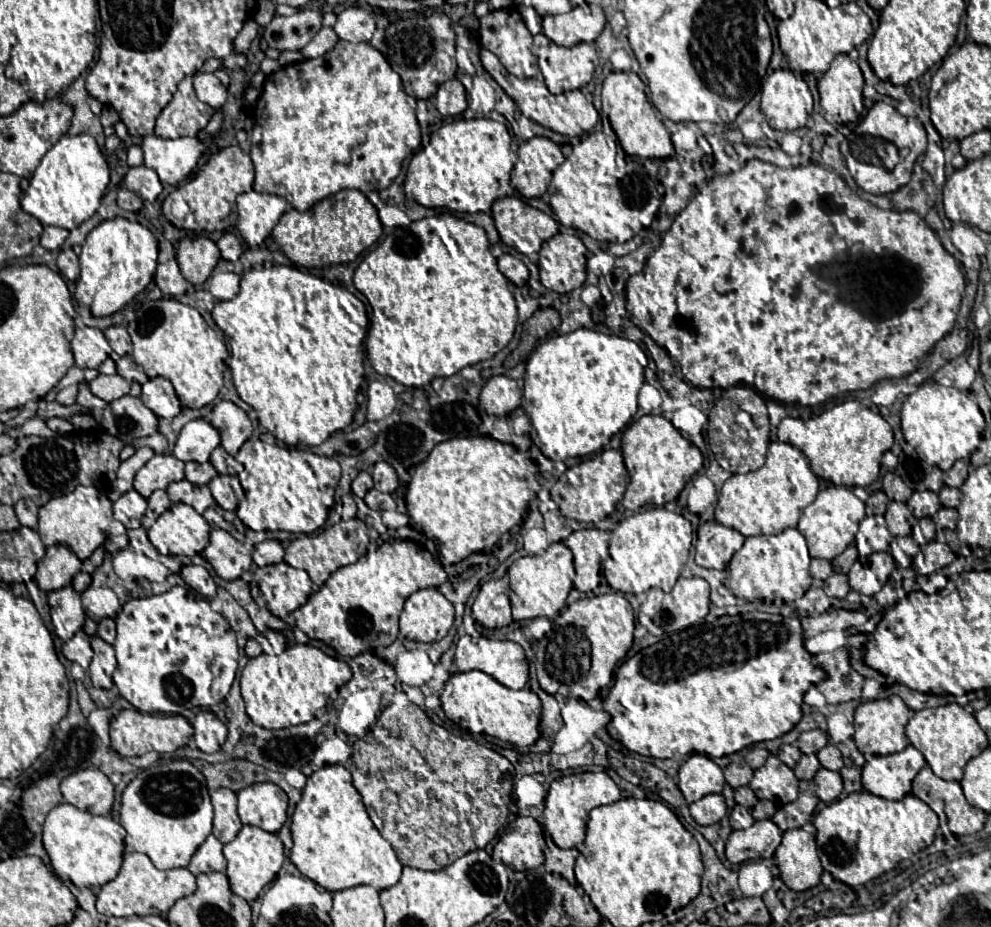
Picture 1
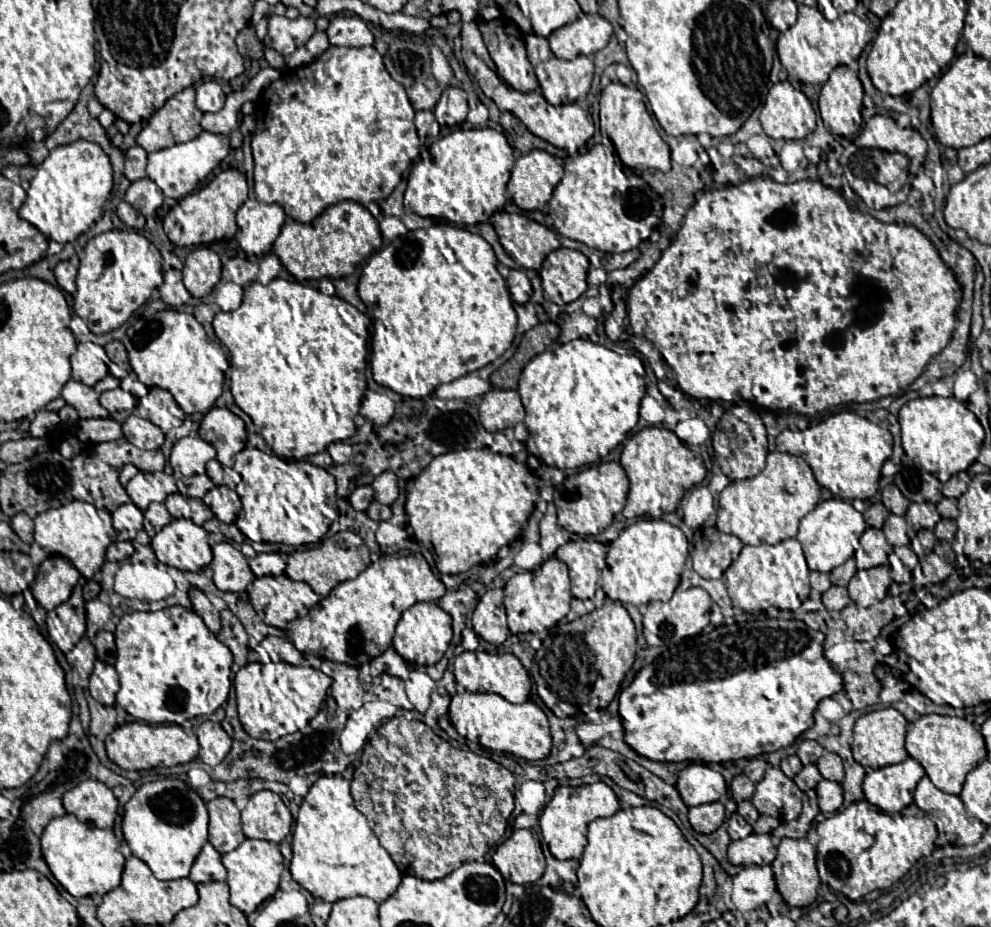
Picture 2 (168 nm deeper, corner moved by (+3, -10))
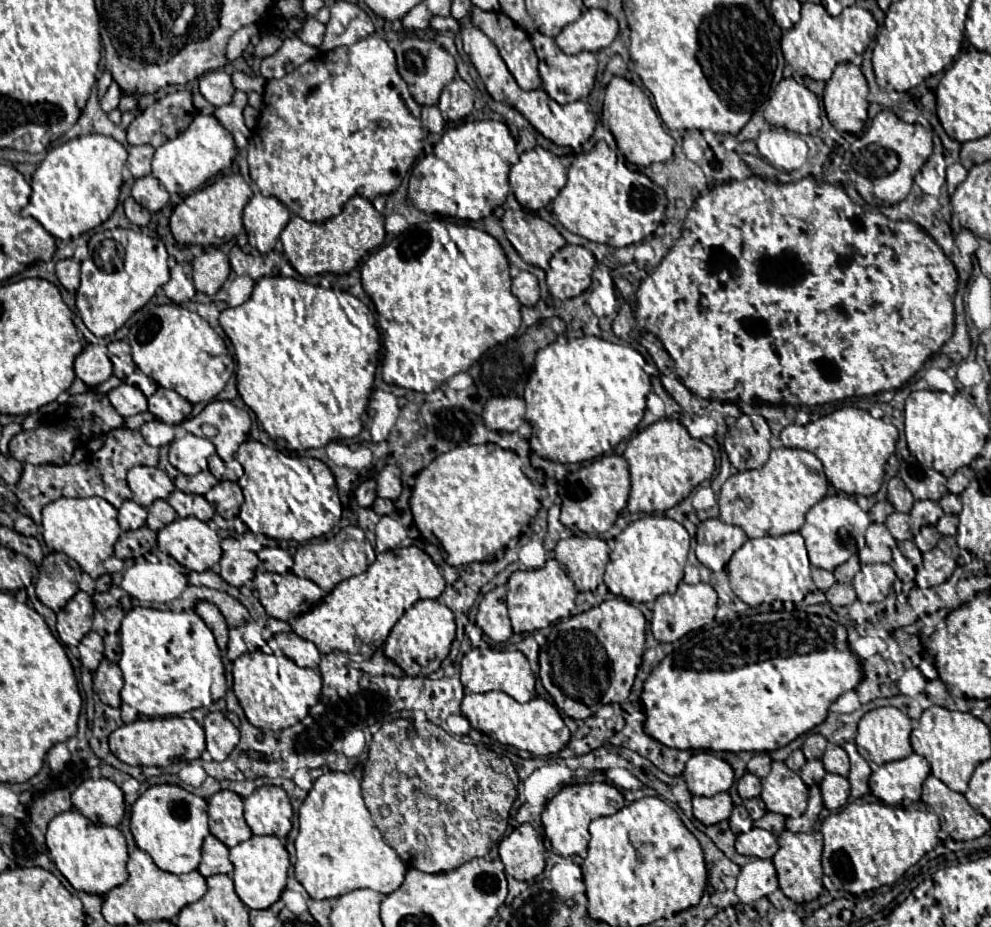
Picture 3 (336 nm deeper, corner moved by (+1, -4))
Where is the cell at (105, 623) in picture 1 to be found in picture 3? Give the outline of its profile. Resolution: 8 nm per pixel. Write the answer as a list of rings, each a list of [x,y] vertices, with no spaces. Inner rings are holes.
[[[108,633],[104,637],[104,657],[114,663],[120,659],[120,641],[116,633]]]

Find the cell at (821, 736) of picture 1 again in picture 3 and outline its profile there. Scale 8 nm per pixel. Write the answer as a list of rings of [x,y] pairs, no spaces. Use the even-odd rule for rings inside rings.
[[[814,733],[814,735],[810,735],[810,737],[804,741],[802,751],[804,751],[806,759],[820,759],[820,757],[824,755],[826,745],[828,745],[828,741],[826,741],[822,735]]]

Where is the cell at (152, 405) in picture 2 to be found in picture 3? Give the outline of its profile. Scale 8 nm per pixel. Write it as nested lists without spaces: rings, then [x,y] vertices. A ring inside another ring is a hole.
[[[158,387],[156,393],[148,397],[148,411],[160,421],[176,425],[190,415],[192,405],[184,397],[180,397],[174,389]]]

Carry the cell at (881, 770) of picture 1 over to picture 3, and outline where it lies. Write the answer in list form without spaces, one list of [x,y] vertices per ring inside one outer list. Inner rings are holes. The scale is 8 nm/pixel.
[[[912,753],[906,759],[878,767],[870,775],[870,793],[888,805],[910,807],[920,799],[920,789],[928,775],[928,761]]]

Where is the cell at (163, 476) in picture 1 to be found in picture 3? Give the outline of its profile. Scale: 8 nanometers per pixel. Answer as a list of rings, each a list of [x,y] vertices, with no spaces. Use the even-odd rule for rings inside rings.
[[[132,467],[128,471],[128,485],[134,493],[134,501],[142,507],[152,505],[156,499],[168,499],[174,491],[172,479],[158,467]]]

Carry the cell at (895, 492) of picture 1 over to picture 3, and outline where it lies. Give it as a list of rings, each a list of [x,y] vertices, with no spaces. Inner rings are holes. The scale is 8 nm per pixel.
[[[892,477],[888,481],[888,501],[900,513],[908,513],[912,509],[914,497],[912,497],[912,493],[908,491],[908,487],[904,485],[904,481],[900,477]]]

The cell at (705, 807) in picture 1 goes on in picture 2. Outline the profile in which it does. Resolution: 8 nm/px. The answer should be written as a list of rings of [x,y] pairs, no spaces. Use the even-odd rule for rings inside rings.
[[[714,801],[714,803],[708,803],[708,805],[690,807],[690,815],[688,815],[690,825],[698,833],[716,831],[724,823],[724,817],[726,817],[726,811],[724,811],[724,805],[720,801]]]

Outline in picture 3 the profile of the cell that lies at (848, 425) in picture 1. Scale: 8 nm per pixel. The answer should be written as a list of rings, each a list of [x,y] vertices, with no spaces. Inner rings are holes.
[[[842,407],[808,425],[788,425],[780,433],[784,447],[806,449],[814,453],[822,465],[828,483],[848,495],[874,495],[884,479],[884,463],[896,449],[898,429],[888,419],[874,419],[858,407]]]

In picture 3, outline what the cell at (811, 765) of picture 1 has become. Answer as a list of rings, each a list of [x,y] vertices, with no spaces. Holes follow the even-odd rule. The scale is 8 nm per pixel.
[[[812,759],[812,761],[808,761],[808,763],[804,765],[804,769],[800,769],[800,777],[802,777],[802,781],[804,781],[808,787],[818,785],[824,775],[826,775],[826,769],[824,769],[824,765],[822,765],[820,759]]]

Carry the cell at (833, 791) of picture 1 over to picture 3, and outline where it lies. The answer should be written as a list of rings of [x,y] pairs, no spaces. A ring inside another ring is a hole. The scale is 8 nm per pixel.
[[[826,773],[824,781],[820,783],[820,791],[822,791],[824,807],[830,809],[830,811],[838,811],[840,807],[844,807],[848,803],[850,785],[848,785],[846,777],[834,775],[834,773]]]

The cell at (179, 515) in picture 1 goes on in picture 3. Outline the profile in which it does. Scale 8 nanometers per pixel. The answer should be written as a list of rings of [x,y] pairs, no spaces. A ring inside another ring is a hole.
[[[176,517],[158,531],[158,549],[192,571],[206,571],[220,561],[220,537],[196,517]]]

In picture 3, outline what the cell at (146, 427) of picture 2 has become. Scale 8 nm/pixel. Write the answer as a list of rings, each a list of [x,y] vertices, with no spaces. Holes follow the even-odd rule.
[[[158,419],[154,421],[148,421],[140,427],[140,433],[144,437],[144,441],[152,447],[162,447],[162,445],[168,445],[172,439],[174,439],[174,427],[172,425],[166,425]]]

